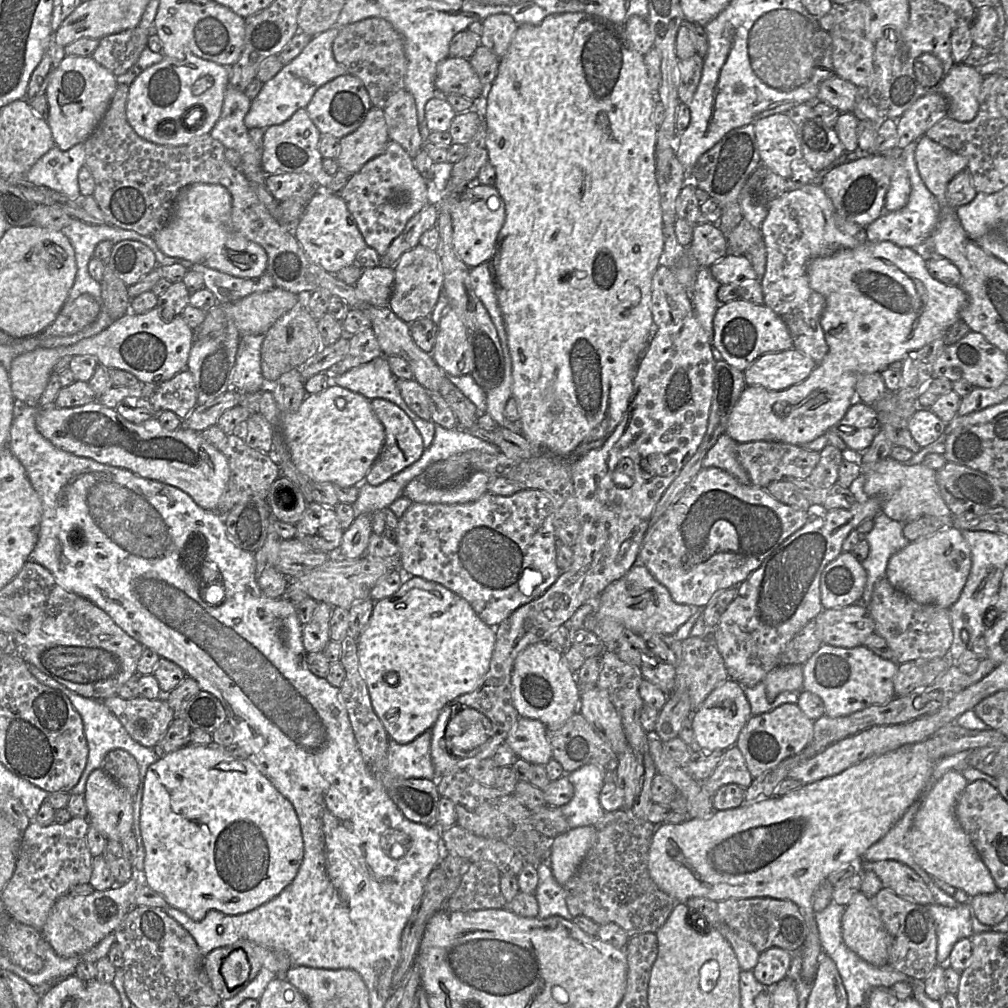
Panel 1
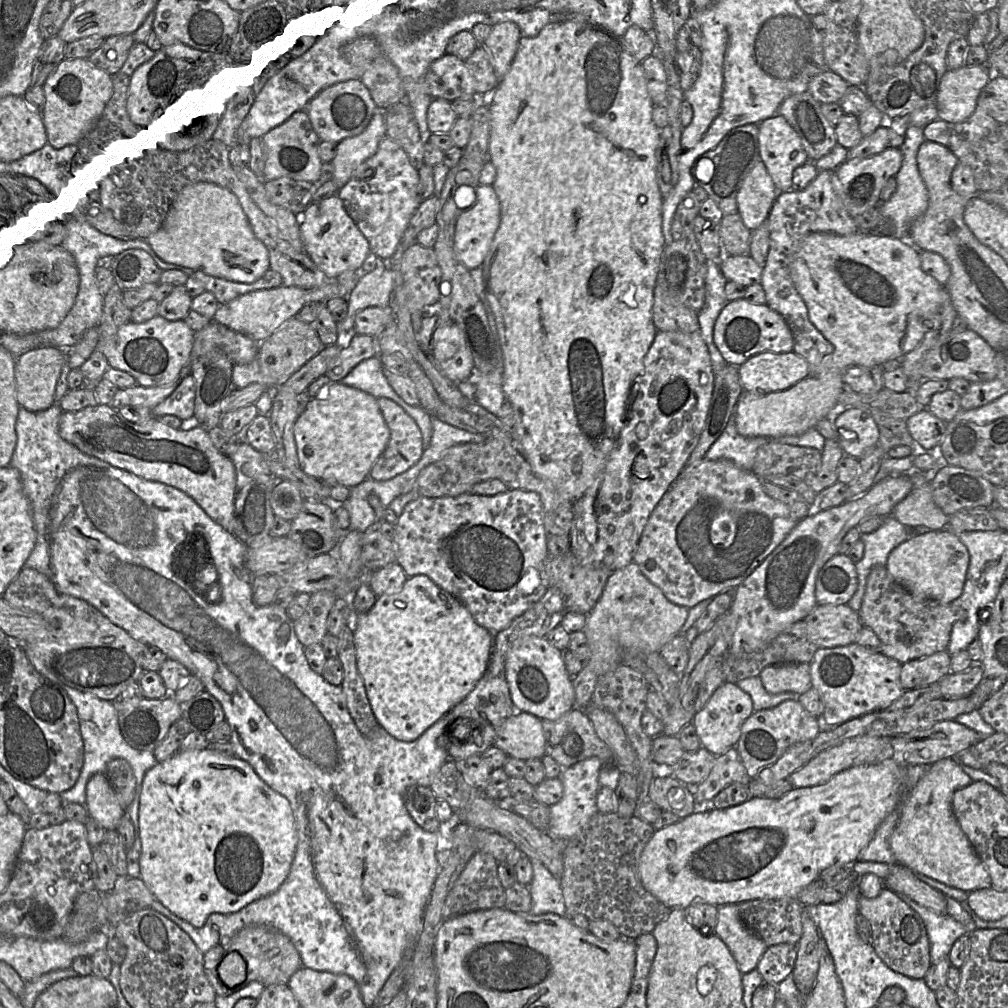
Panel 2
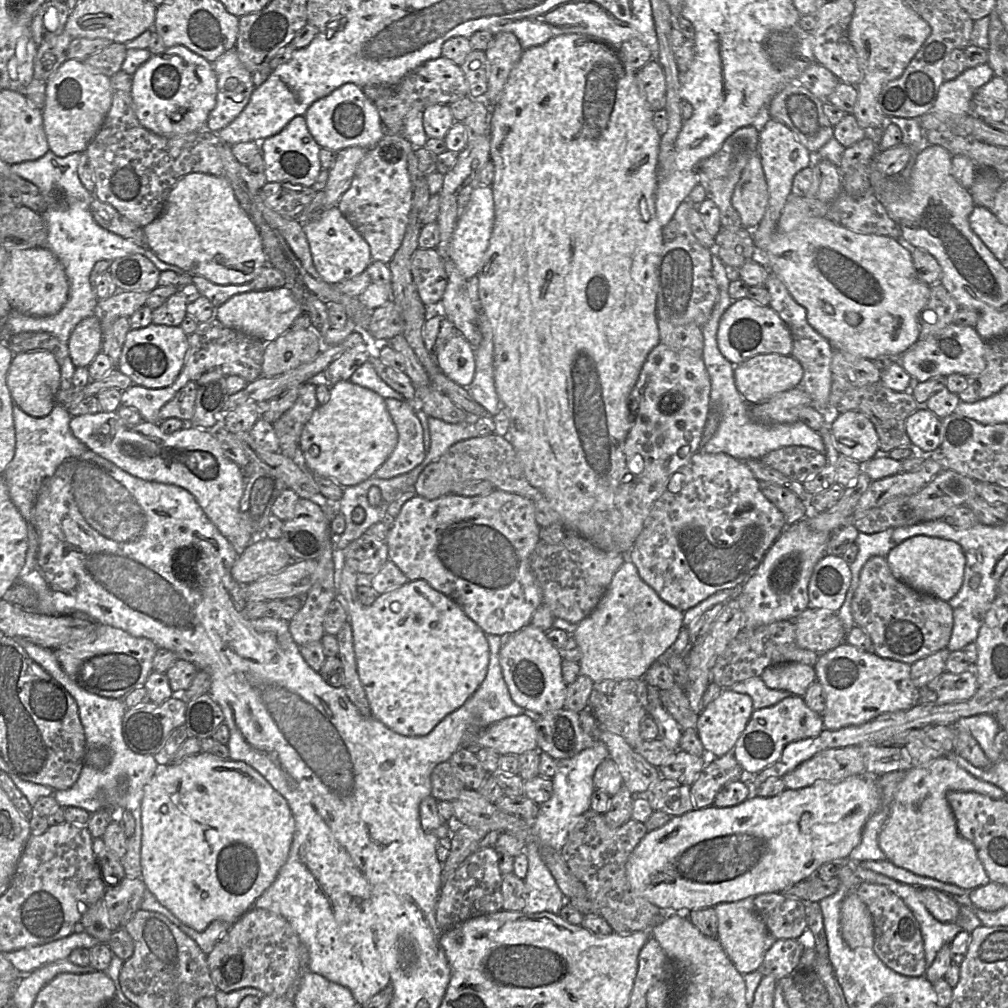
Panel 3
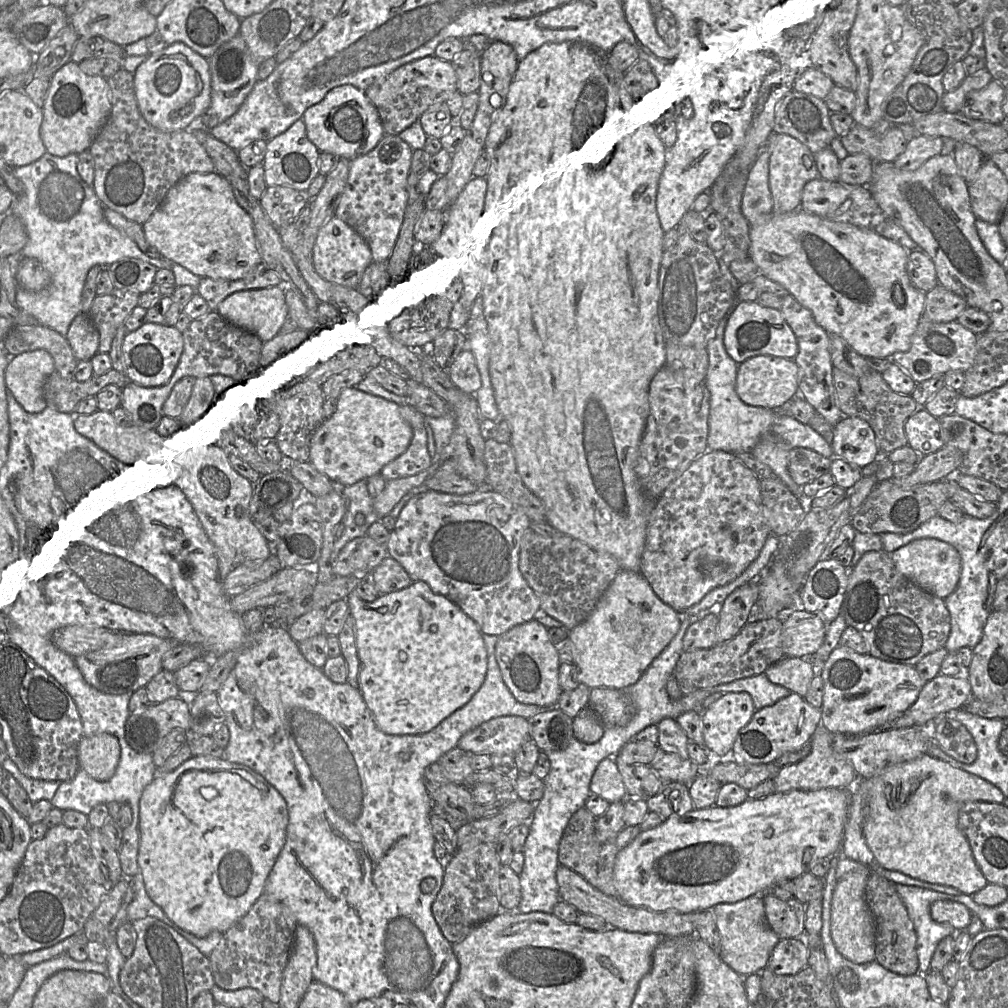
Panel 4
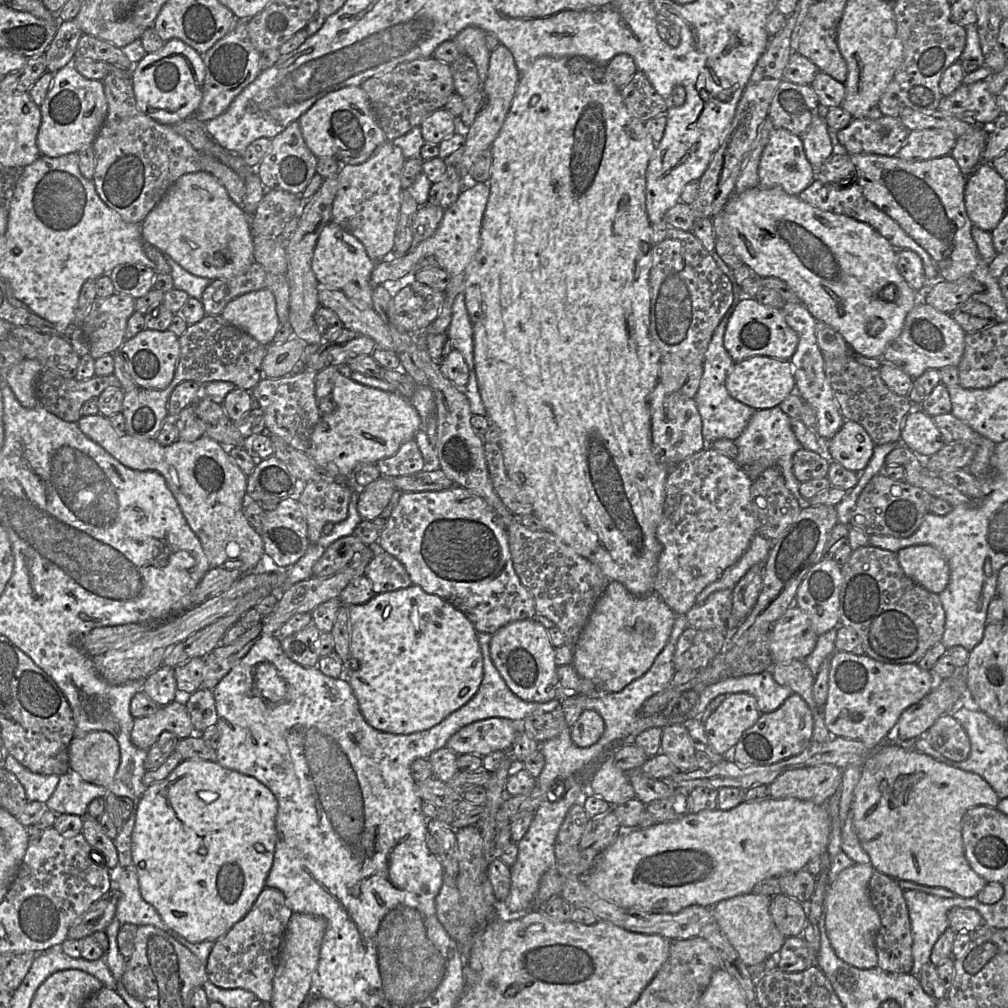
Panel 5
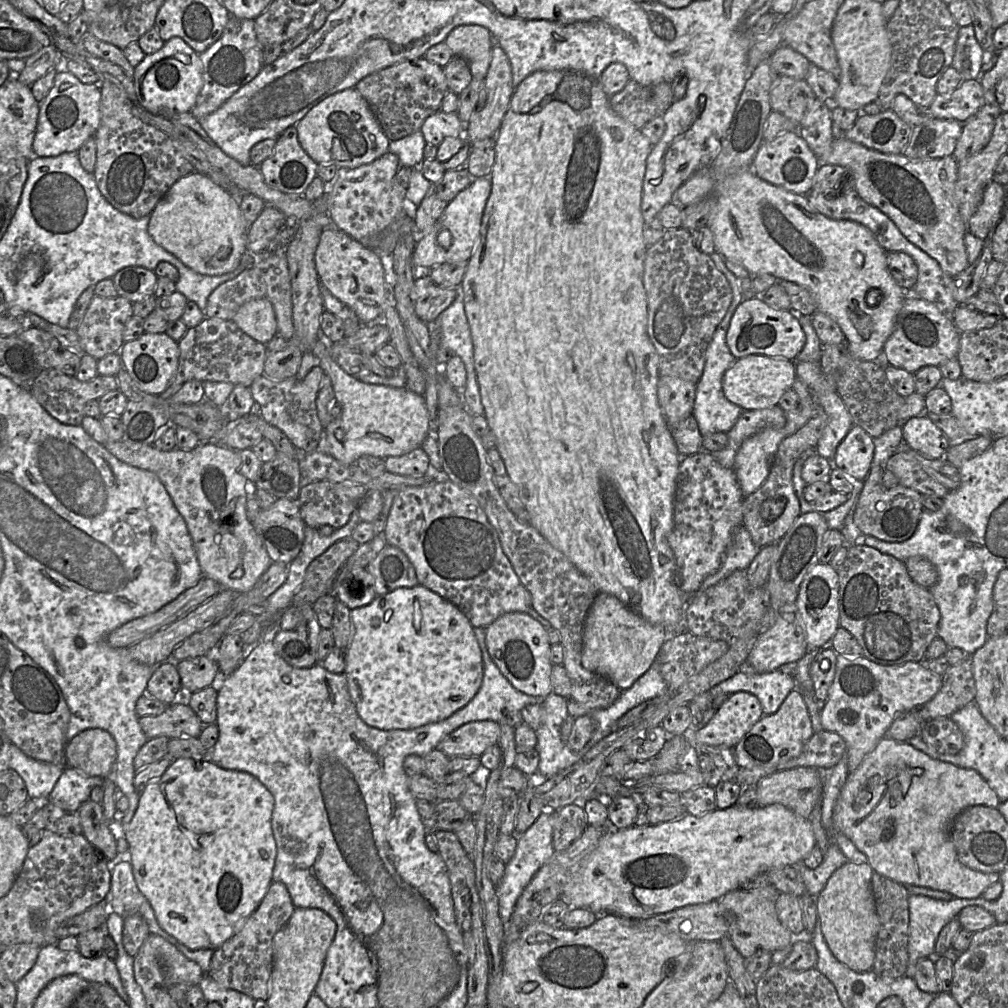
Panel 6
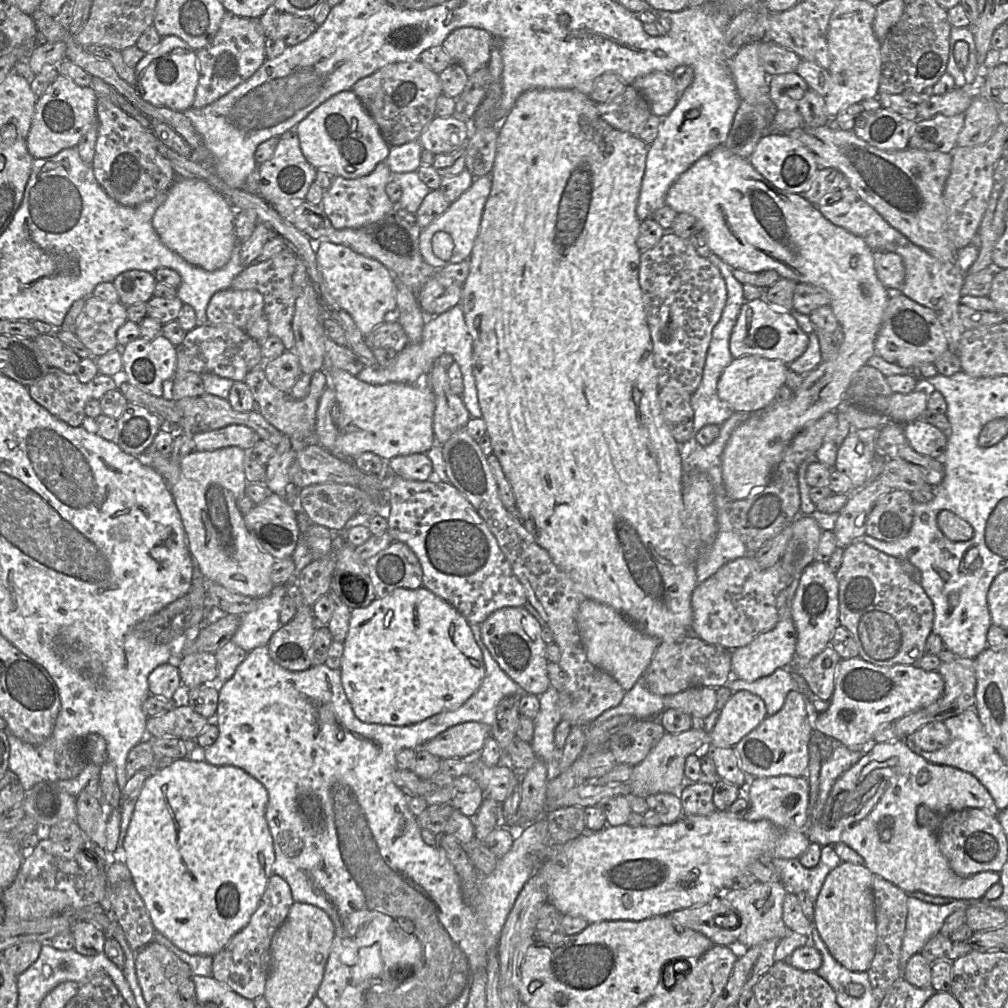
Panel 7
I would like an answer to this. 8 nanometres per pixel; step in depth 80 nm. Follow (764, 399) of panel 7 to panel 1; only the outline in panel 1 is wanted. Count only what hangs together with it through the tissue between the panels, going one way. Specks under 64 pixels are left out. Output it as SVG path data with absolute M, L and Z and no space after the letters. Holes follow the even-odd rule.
M792 348L761 356L743 373L746 386L782 391L805 381L817 366L811 358Z

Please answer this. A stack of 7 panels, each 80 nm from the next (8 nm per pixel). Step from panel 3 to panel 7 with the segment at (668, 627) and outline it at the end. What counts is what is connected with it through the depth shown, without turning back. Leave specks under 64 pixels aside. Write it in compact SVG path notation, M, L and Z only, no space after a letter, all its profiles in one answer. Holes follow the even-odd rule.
M591 599L581 603L577 626L588 661L609 673L624 691L629 691L642 677L660 644L657 638L642 632L612 607Z

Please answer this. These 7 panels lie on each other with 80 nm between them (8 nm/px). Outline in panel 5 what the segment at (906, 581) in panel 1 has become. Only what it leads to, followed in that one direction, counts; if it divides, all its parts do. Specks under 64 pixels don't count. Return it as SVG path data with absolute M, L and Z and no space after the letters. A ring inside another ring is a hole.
M916 545L897 552L905 574L929 592L940 594L948 585L950 569L943 555L930 545Z

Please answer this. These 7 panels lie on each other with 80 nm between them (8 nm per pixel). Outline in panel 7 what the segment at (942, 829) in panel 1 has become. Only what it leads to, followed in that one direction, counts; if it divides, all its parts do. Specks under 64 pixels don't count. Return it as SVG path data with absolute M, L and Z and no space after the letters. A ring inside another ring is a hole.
M896 739L893 741L872 743L867 748L866 753L858 760L858 762L856 762L851 768L849 768L837 778L830 790L821 816L814 822L811 822L807 825L805 828L805 833L810 842L817 843L821 846L834 845L838 842L845 843L863 857L865 865L873 874L882 876L907 893L920 891L929 895L948 897L952 899L982 899L987 890L995 883L999 882L1000 874L998 872L985 871L968 877L961 877L957 875L951 869L947 859L942 854L935 831L930 827L922 825L918 822L918 808L920 812L924 810L923 808L926 808L930 812L935 813L937 816L943 816L950 812L959 811L965 808L979 808L991 815L998 815L999 812L989 791L972 774L960 770L956 767L931 763L922 756L911 751L906 745L905 740Z

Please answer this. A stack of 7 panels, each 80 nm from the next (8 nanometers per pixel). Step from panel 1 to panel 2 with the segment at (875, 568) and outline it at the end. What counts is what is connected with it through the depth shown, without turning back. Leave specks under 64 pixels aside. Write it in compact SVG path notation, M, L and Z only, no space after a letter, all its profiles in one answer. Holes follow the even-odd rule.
M887 516L883 524L874 532L861 534L860 540L864 543L863 558L855 563L858 587L847 605L854 611L861 609L866 590L866 582L871 570L878 565L885 566L889 554L905 542L912 533L923 534L929 531L927 527L916 527L914 531L898 522L894 517Z

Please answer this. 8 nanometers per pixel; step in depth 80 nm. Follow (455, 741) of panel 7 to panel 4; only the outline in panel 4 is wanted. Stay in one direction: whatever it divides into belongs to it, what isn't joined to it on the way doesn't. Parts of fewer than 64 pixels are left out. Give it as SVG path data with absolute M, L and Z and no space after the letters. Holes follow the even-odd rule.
M501 716L482 723L460 738L457 748L467 753L514 755L530 739L527 719Z

